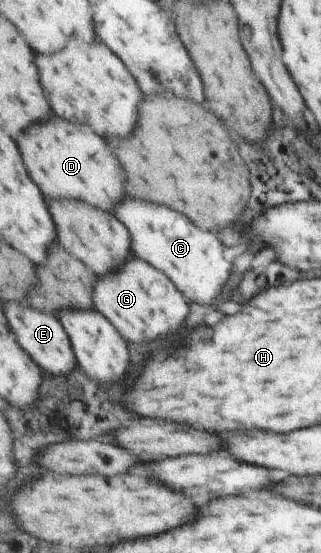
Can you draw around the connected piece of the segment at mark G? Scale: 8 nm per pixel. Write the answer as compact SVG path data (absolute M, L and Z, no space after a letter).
M133 254L108 275L98 276L94 288L94 306L131 342L155 342L161 336L173 336L183 330L189 316L189 300L162 270Z

